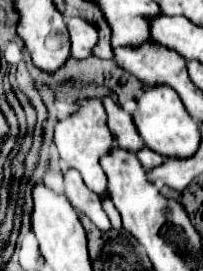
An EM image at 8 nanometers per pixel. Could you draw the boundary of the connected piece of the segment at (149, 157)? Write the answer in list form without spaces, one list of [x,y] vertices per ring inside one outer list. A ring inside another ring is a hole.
[[[146,146],[142,150],[138,150],[136,156],[138,156],[138,160],[142,162],[144,168],[152,168],[152,164],[162,164],[162,156],[158,152],[146,148]]]

